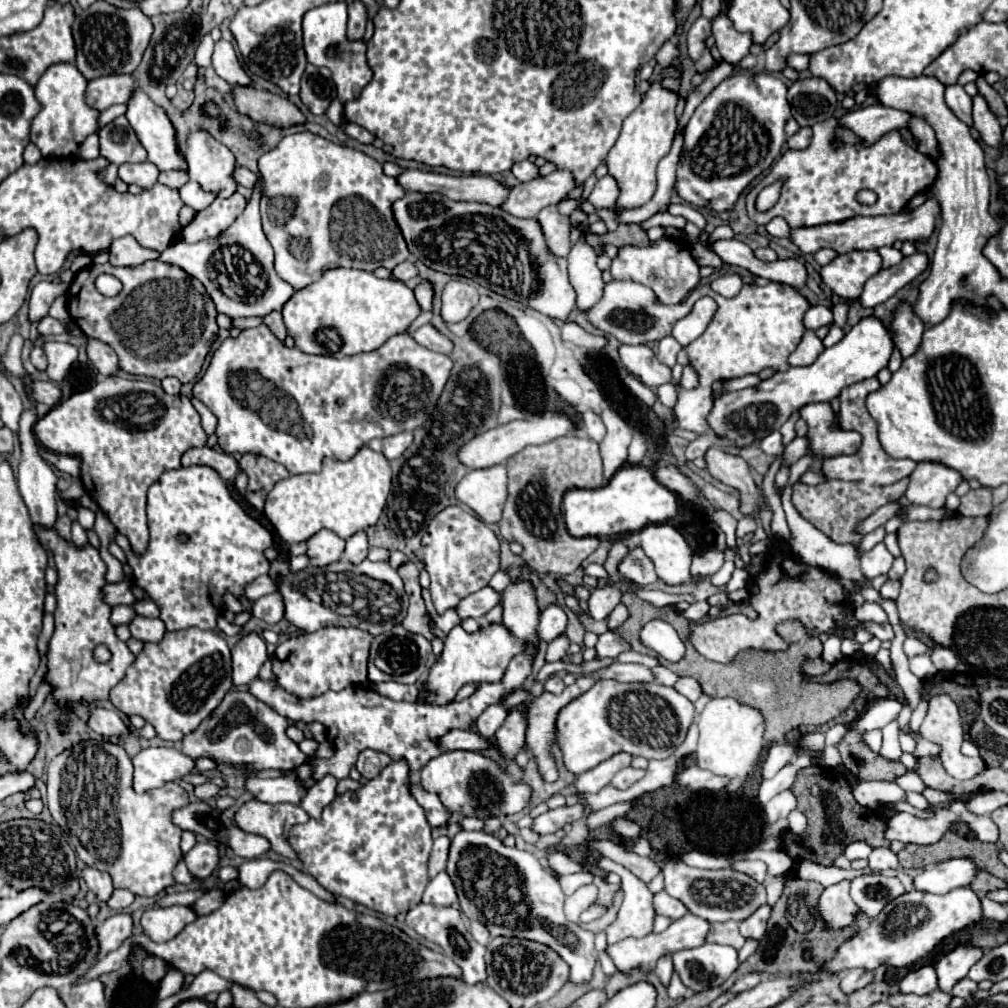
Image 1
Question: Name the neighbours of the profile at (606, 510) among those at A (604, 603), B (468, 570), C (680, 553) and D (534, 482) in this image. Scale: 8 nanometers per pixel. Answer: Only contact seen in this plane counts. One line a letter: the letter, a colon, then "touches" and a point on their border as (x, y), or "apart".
A: apart
B: apart
C: touches (653, 523)
D: touches (562, 512)

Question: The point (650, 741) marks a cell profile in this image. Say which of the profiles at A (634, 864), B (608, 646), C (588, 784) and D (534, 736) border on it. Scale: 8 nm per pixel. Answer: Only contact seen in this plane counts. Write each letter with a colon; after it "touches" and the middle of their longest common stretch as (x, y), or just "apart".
A: apart
B: apart
C: touches (605, 760)
D: touches (566, 706)

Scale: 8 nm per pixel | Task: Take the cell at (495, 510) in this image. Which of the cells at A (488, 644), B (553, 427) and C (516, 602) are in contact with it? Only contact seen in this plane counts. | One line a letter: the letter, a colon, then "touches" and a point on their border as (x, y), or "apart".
A: apart
B: touches (486, 467)
C: apart

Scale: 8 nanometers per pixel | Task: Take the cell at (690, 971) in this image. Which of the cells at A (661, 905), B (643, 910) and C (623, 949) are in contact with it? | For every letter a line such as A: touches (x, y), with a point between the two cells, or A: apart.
A: apart
B: apart
C: touches (688, 948)

